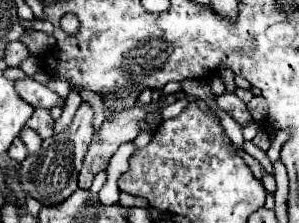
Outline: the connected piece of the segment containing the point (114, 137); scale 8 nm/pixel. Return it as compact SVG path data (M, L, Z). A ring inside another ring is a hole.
M159 101L147 105L147 109L141 109L141 107L127 109L127 111L119 113L119 115L115 115L109 121L103 123L99 133L91 141L91 147L87 151L87 159L85 159L83 171L79 173L79 187L81 189L91 189L91 183L93 183L95 175L99 171L107 169L109 159L113 157L117 147L121 143L133 141L141 133L141 123L153 111L161 113Z

